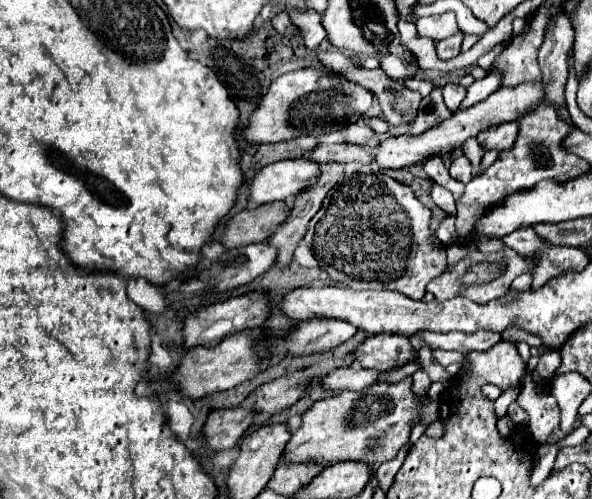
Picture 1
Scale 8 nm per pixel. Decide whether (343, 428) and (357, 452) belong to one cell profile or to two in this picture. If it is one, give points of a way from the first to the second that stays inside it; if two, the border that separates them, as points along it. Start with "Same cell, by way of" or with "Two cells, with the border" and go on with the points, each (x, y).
Same cell, by way of (341, 442)

